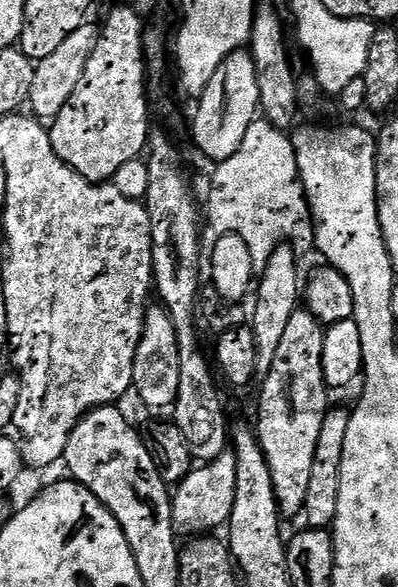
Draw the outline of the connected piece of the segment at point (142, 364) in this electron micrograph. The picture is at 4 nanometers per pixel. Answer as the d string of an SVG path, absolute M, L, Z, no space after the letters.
M146 308L145 326L133 364L133 389L153 419L169 419L179 395L179 347L170 310Z

